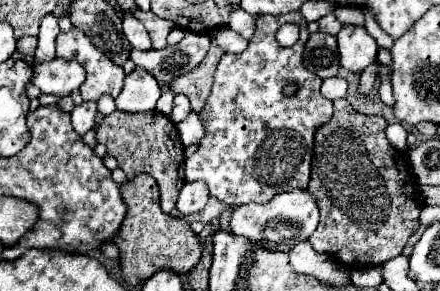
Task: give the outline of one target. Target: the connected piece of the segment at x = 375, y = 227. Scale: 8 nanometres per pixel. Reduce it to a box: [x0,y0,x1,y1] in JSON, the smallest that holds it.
[308,99,424,267]

